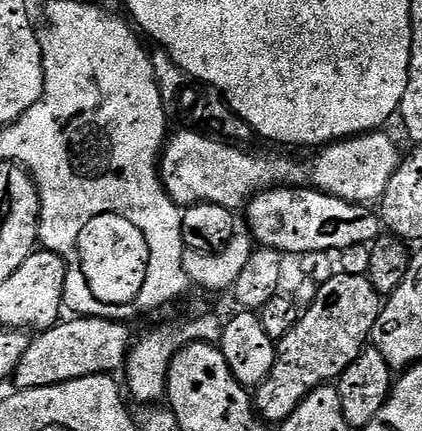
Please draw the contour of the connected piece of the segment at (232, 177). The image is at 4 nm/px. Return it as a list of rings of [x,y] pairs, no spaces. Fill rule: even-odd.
[[[184,128],[176,131],[178,134],[168,139],[164,150],[161,152],[159,169],[161,171],[161,183],[165,185],[165,191],[172,196],[178,206],[196,206],[208,204],[211,206],[222,206],[228,210],[237,212],[241,206],[244,207],[254,196],[262,194],[264,190],[274,188],[301,188],[310,178],[312,189],[319,190],[323,194],[333,194],[336,198],[342,198],[347,202],[358,204],[376,203],[385,194],[387,184],[391,176],[397,170],[403,154],[397,151],[397,146],[385,135],[385,132],[374,132],[372,134],[358,134],[355,138],[346,138],[340,142],[332,143],[324,148],[318,149],[313,158],[313,167],[308,170],[300,166],[293,158],[280,158],[277,154],[248,154],[241,150],[240,145],[222,142],[210,138],[196,130]]]

